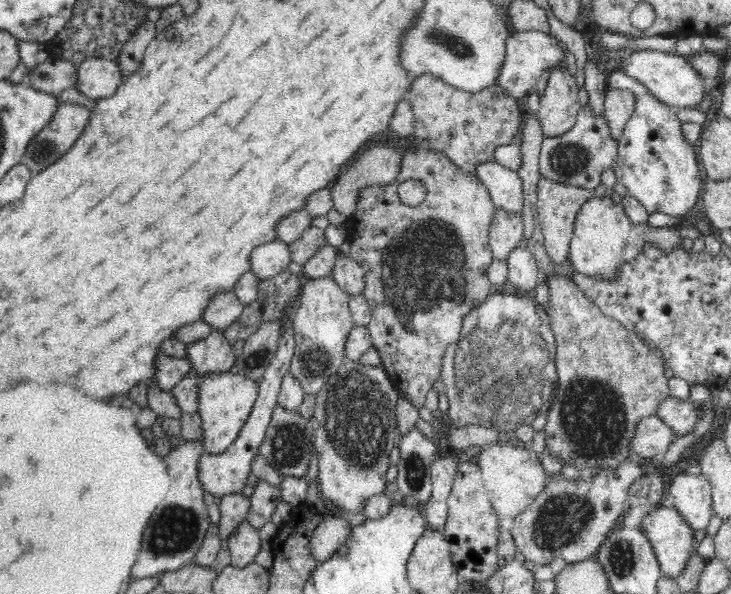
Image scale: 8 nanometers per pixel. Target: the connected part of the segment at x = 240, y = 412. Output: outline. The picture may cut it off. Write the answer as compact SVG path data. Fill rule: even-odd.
M214 372L203 376L198 388L198 412L202 417L202 443L206 453L223 453L231 445L252 412L259 391L259 381L249 376Z

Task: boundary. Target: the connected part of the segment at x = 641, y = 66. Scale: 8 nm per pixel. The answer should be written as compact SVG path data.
M642 50L632 54L626 62L626 75L638 80L656 99L661 100L668 107L679 109L698 109L699 104L706 98L707 83L702 75L690 65L686 57L675 54Z

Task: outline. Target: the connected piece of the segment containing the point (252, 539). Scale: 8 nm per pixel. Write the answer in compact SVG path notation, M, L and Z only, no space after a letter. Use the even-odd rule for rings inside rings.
M248 522L240 524L227 541L231 553L231 566L235 568L245 568L246 565L255 562L261 550L259 530Z

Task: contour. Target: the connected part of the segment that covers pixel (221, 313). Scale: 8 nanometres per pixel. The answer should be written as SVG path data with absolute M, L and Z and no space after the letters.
M233 290L217 293L205 308L202 320L213 329L225 331L242 314L244 308L245 305Z

